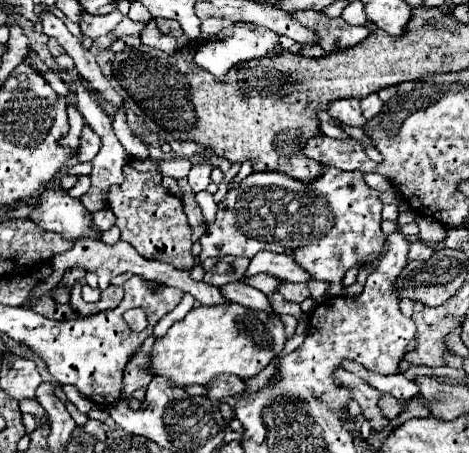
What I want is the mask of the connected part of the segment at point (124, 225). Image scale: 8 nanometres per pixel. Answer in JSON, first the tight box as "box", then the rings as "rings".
{"box":[108,158,192,270],"rings":[[[132,158],[124,166],[124,182],[112,186],[108,196],[108,206],[116,214],[116,226],[122,232],[122,240],[132,244],[140,256],[172,264],[178,270],[192,270],[192,232],[182,210],[182,200],[170,194],[162,186],[162,174],[158,170],[160,162],[152,158]]]}

